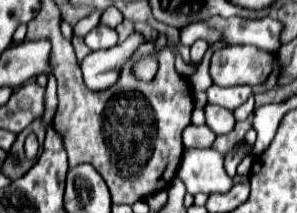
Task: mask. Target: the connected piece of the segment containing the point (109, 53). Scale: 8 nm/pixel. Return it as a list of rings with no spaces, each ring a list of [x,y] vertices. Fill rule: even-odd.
[[[131,34],[125,42],[109,50],[97,50],[85,56],[81,62],[85,86],[90,90],[105,90],[113,86],[119,78],[119,70],[123,62],[131,58],[131,54],[139,44],[143,44],[143,38],[139,34]]]

